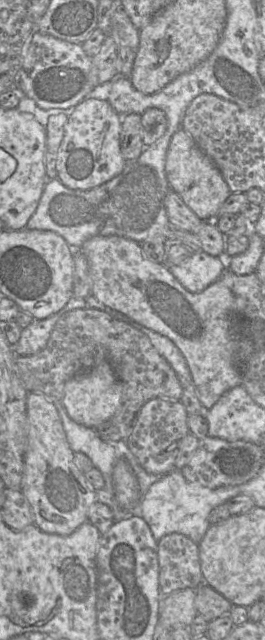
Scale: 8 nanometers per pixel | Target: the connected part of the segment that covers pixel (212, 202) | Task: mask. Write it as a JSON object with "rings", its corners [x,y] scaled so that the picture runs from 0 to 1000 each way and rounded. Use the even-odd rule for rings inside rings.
{"rings":[[[694,200],[672,202],[645,216],[623,269],[642,295],[683,308],[758,345],[808,345],[823,339],[834,320],[875,302],[823,261],[747,230]]]}

